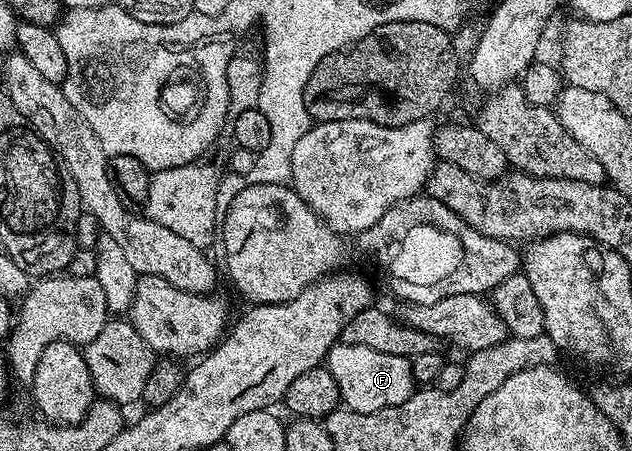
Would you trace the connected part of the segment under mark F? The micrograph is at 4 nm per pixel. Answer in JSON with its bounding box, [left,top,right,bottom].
[326,341,414,415]

